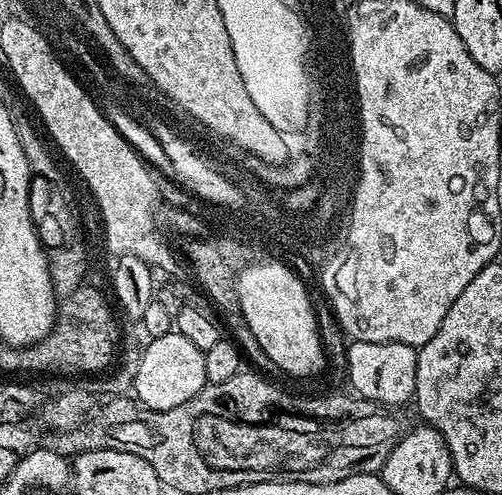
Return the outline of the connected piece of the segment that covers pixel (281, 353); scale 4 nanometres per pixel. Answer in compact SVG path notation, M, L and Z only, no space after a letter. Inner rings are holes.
M270 259L261 260L264 261L261 265L250 263L241 269L237 279L239 311L246 319L250 331L254 331L254 339L258 339L262 351L266 351L266 355L277 370L280 368L282 372L289 373L292 377L312 377L320 368L325 368L326 362L309 290L299 277L294 279L285 275L280 259L266 260Z

